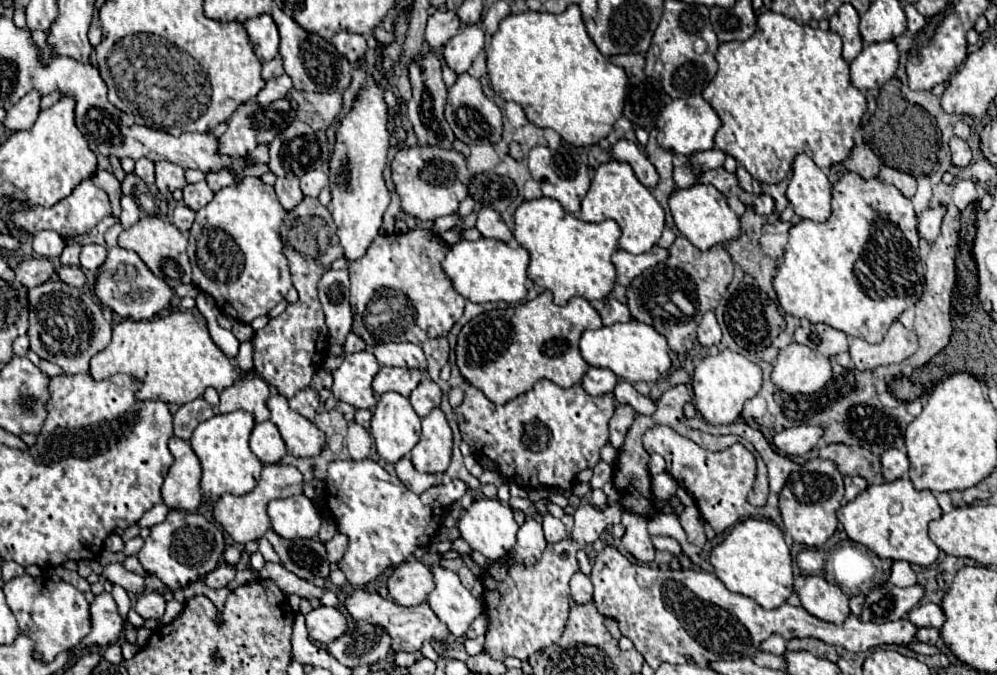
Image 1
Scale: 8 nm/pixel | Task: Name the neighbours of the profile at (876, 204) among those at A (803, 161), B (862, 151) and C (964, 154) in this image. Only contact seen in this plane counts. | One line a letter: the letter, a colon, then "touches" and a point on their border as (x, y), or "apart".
A: touches (830, 214)
B: touches (860, 174)
C: apart

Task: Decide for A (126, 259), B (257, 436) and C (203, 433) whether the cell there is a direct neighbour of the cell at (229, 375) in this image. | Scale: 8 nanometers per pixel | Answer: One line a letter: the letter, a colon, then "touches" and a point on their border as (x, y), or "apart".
A: touches (141, 319)
B: apart
C: apart

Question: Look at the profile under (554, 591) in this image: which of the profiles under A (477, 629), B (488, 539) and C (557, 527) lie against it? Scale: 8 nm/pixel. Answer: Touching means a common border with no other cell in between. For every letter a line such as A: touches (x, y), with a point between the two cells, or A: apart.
A: touches (487, 623)
B: touches (503, 557)
C: touches (557, 541)

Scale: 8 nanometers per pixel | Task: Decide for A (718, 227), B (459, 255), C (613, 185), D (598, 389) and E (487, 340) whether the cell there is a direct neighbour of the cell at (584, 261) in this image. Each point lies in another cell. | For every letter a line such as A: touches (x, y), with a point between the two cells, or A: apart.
A: apart
B: touches (529, 258)
C: touches (603, 221)
D: apart
E: touches (567, 301)

